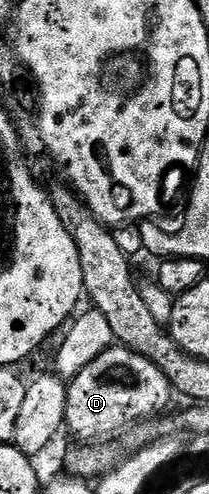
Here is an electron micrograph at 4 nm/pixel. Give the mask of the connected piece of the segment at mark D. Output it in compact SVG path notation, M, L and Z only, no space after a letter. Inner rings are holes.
M114 344L70 379L65 426L83 440L103 440L126 423L133 424L163 411L174 396L168 376L158 365L126 345Z

